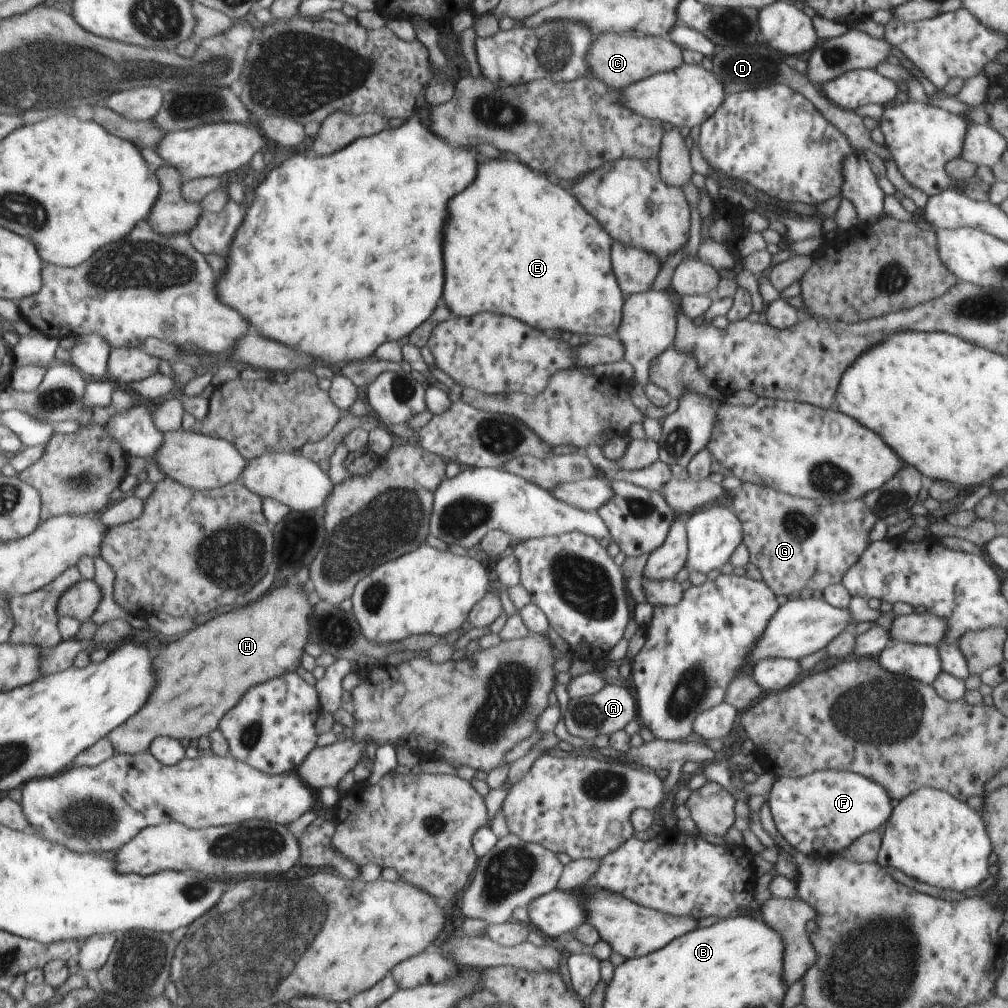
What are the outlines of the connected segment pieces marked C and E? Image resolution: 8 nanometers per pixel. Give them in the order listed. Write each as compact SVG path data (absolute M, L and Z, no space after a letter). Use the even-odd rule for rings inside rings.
M605 33L596 37L588 52L590 75L605 86L624 89L657 73L675 70L684 63L683 49L669 37L628 36L624 33Z
M512 156L508 158L494 158L480 162L480 170L476 174L476 182L472 182L464 192L460 192L456 198L452 198L452 220L448 220L448 226L444 226L444 302L445 306L458 317L472 317L482 312L494 312L516 318L520 322L530 324L530 327L544 332L546 329L561 330L571 334L590 335L593 338L606 336L611 337L617 334L622 322L622 310L624 308L624 292L620 290L620 284L616 280L615 272L612 271L612 236L604 230L600 222L596 222L576 200L574 194L558 186L557 181L548 178L546 175L534 174L528 166L520 164Z

